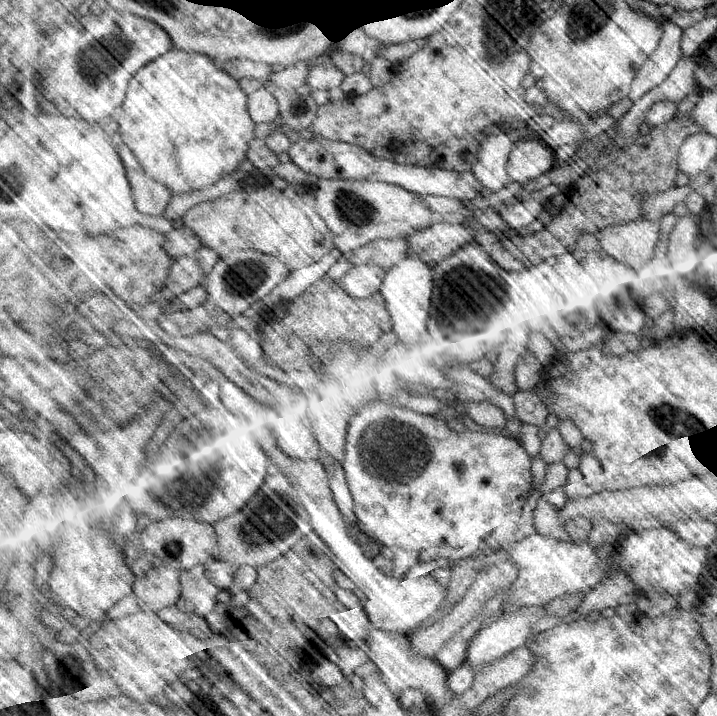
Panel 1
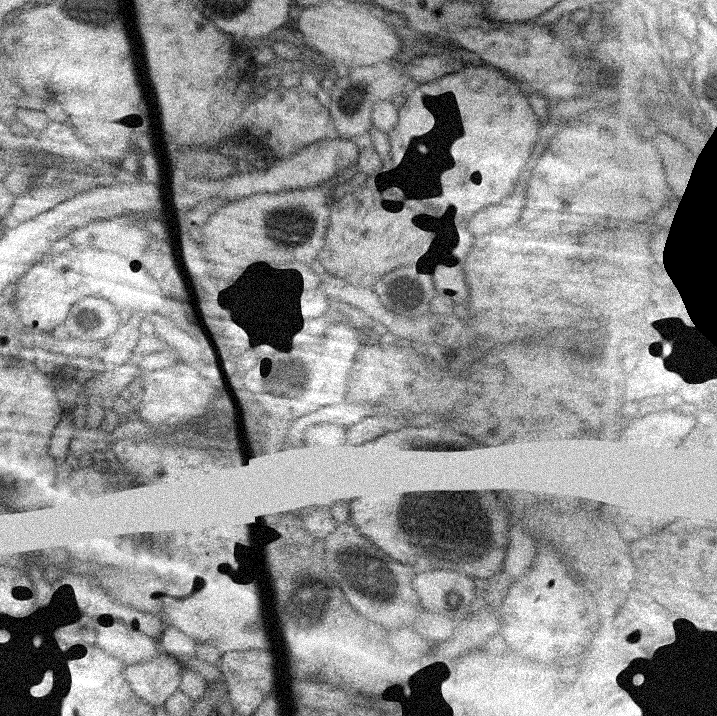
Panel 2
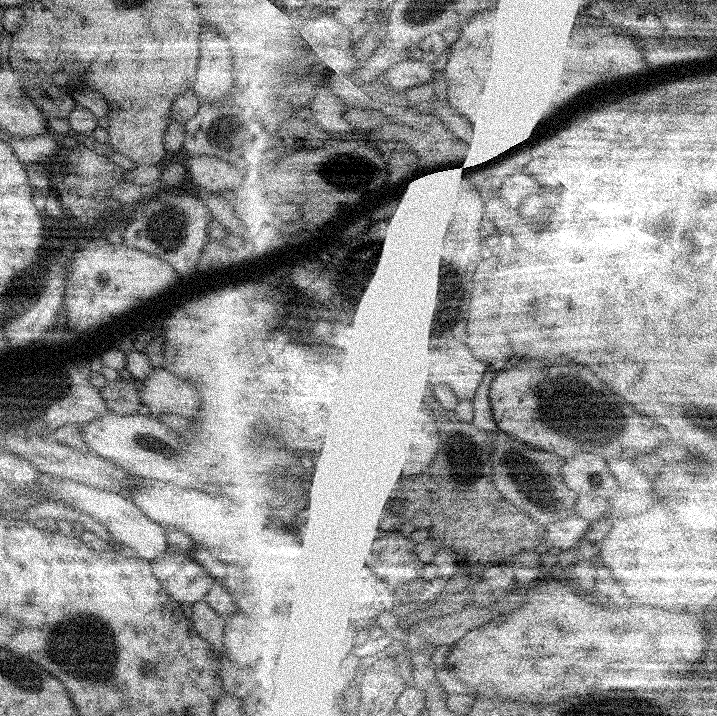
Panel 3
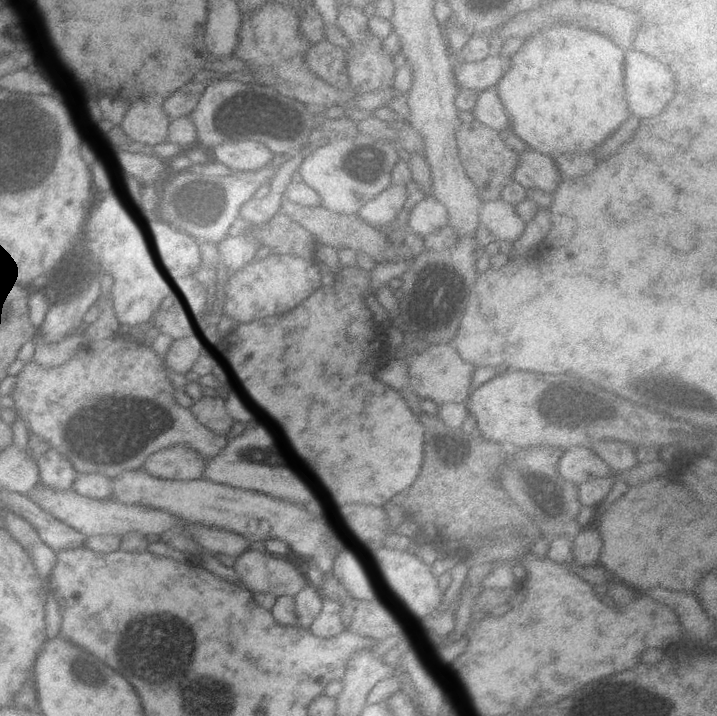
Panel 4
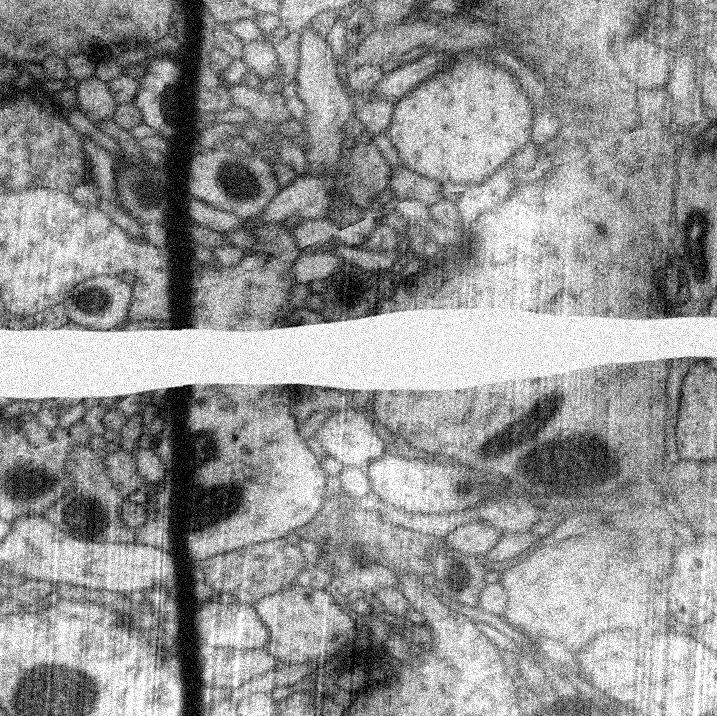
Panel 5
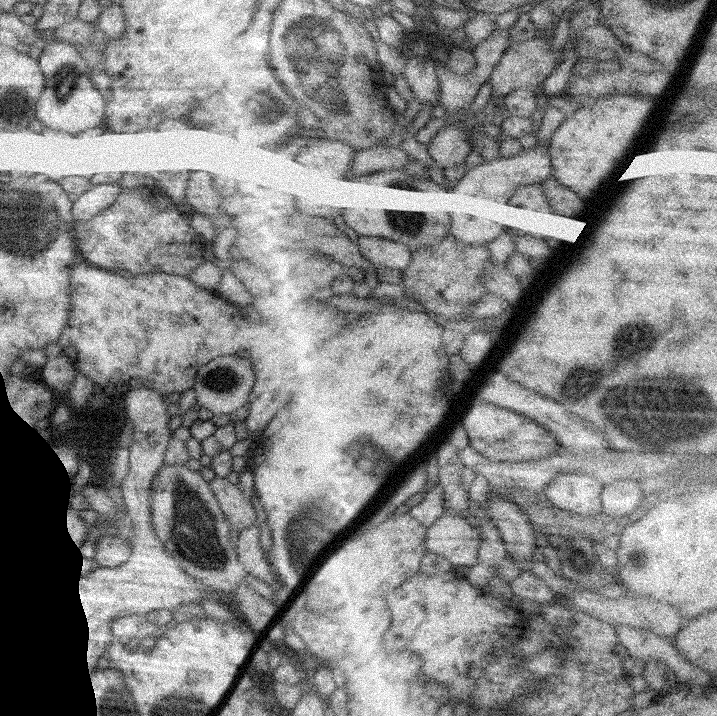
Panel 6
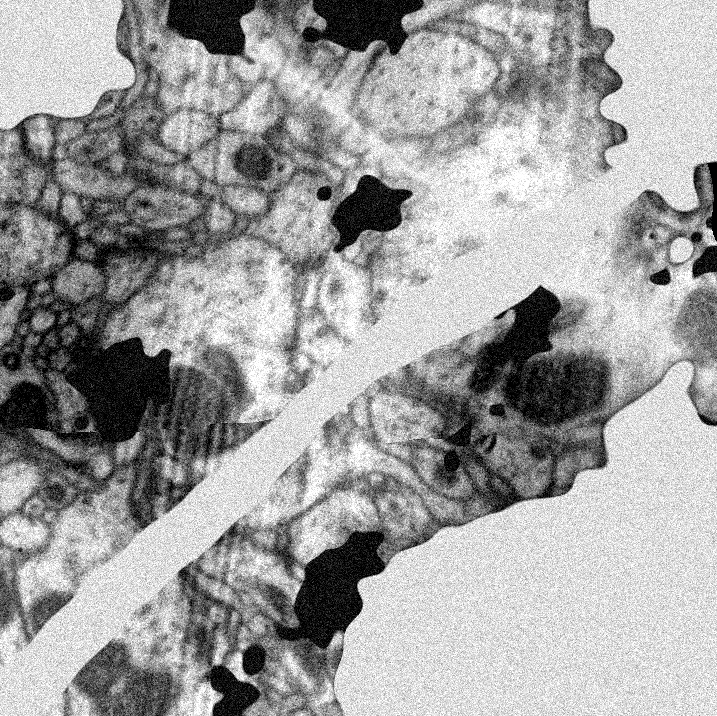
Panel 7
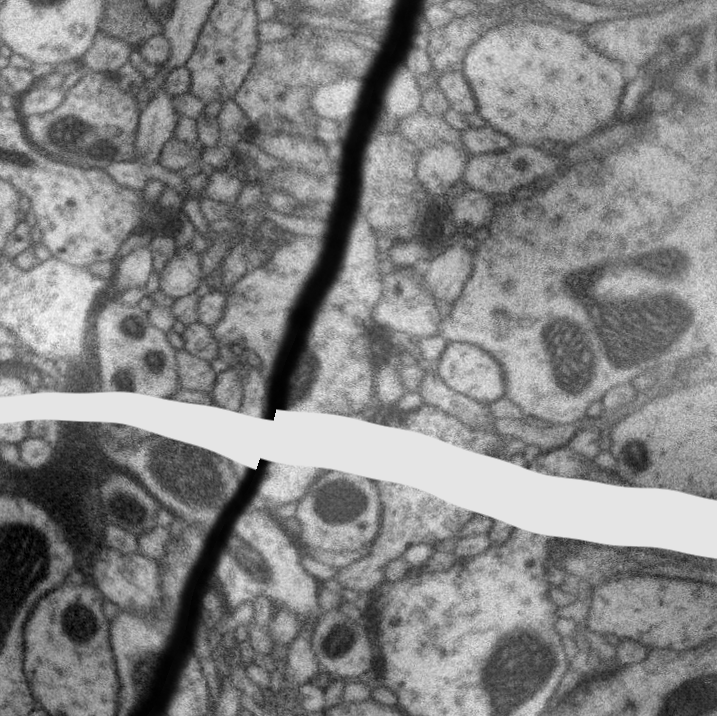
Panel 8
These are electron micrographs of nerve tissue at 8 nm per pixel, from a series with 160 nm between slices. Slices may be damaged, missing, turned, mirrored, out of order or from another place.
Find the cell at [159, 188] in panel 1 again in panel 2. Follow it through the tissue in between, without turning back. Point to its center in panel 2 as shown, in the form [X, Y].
[500, 216]

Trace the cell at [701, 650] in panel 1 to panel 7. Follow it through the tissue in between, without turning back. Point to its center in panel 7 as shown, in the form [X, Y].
[137, 676]

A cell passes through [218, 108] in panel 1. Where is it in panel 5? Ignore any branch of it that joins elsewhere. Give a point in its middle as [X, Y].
[457, 126]

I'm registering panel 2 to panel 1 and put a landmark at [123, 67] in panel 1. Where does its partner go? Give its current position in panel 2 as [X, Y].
[527, 70]

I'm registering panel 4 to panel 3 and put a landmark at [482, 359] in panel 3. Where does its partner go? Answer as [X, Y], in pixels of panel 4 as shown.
[471, 362]

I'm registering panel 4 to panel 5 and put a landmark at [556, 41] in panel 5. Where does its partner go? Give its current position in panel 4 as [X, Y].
[654, 22]

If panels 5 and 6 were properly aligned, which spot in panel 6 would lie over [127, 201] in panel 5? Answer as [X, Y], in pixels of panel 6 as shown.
[245, 274]

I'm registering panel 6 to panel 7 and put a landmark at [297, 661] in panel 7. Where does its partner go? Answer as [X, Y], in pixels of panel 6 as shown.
[363, 712]

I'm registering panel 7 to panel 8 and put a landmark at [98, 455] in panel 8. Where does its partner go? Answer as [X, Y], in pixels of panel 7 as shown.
[21, 438]

